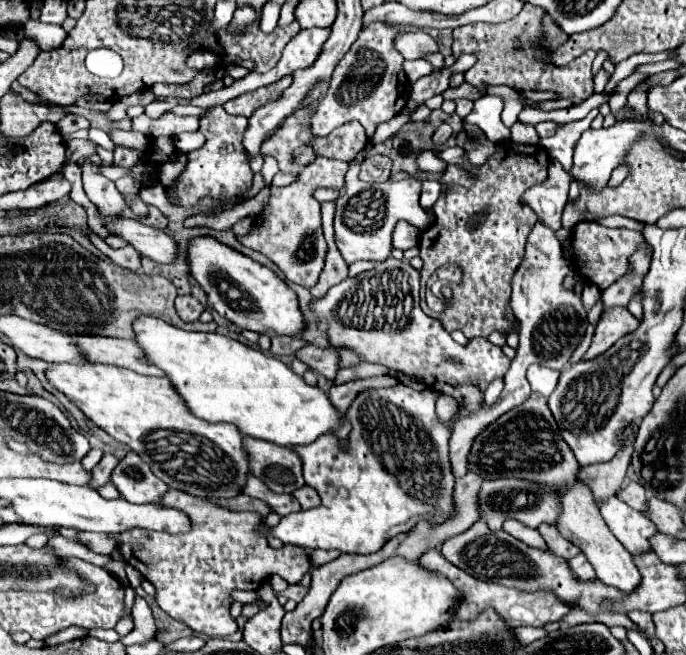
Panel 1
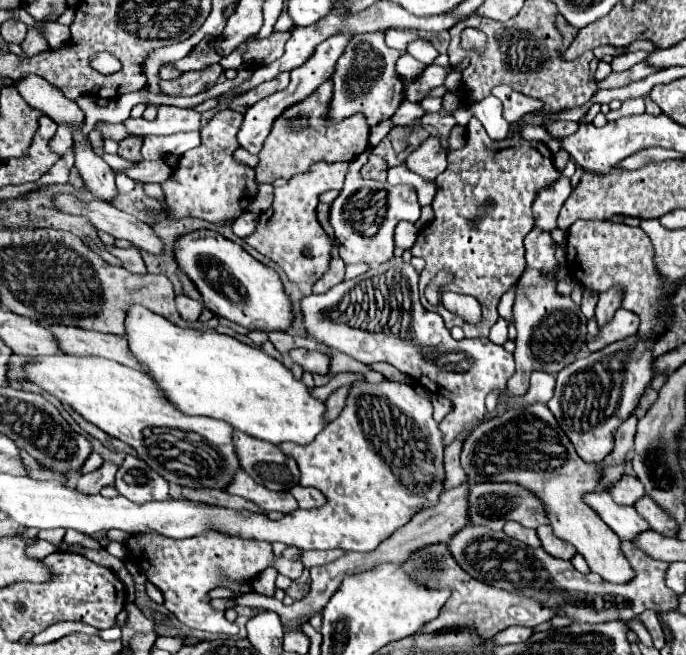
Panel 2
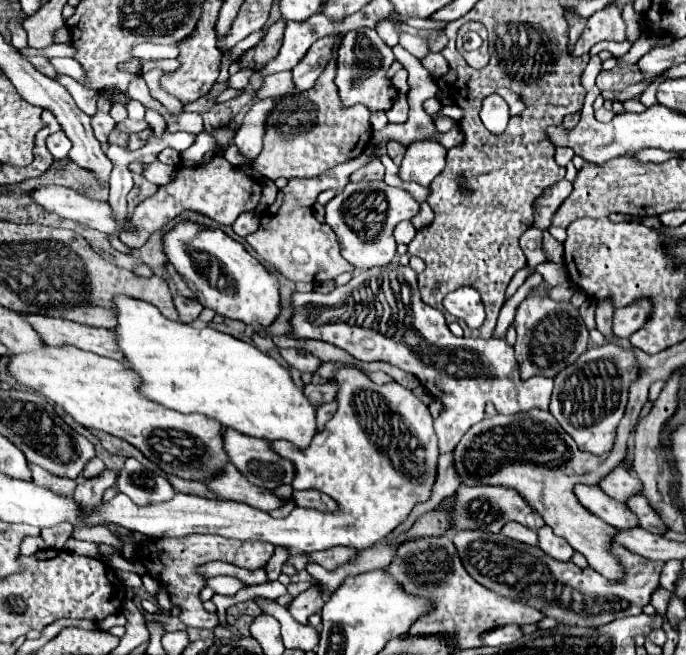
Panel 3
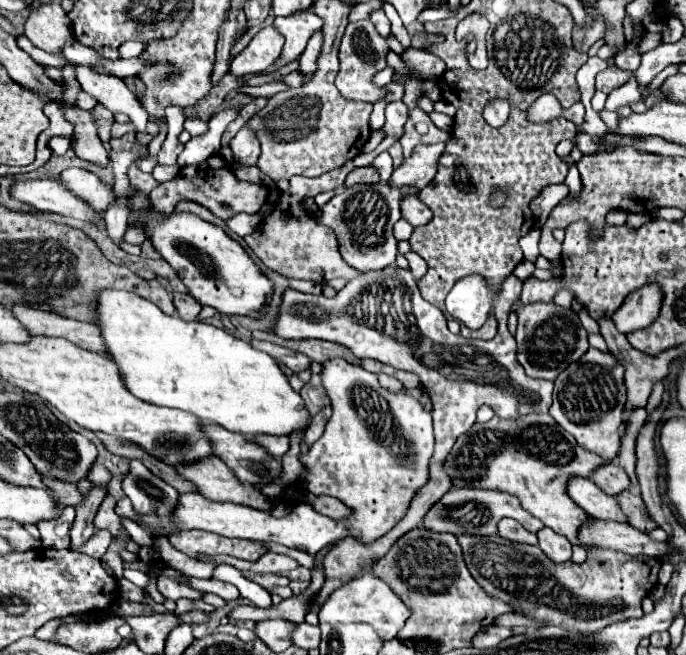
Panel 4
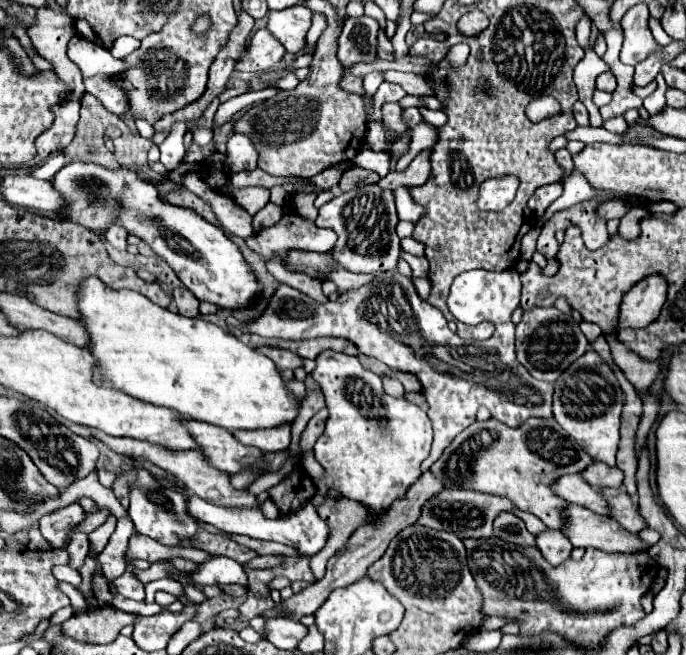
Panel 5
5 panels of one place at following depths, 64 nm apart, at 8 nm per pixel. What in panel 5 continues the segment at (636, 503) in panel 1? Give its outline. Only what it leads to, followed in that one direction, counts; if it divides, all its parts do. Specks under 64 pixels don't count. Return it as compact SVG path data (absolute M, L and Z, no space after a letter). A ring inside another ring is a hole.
M592 462L588 468L584 468L584 472L580 472L580 476L584 476L584 480L588 480L588 484L596 486L610 486L610 488L618 488L622 484L624 474L614 466L608 466L604 462Z

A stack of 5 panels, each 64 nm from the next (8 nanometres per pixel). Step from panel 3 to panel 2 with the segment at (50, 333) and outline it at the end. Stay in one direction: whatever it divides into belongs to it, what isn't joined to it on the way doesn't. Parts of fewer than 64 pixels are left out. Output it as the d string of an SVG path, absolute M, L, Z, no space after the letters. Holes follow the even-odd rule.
M48 324L46 328L52 330L54 340L64 352L78 354L78 356L102 356L108 360L116 360L124 366L142 370L138 360L128 352L128 344L124 336L92 332L92 330L82 330L64 324Z

